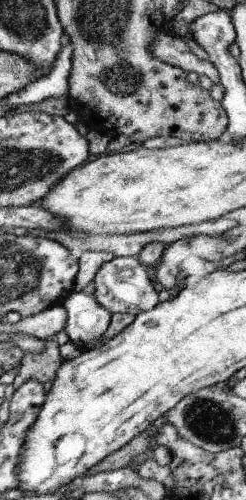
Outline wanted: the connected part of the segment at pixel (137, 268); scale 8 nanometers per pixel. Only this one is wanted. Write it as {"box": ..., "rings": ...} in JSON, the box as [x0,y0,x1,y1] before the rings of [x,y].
{"box":[90,257,163,315],"rings":[[[113,257],[104,262],[97,268],[90,283],[93,286],[93,298],[101,308],[106,308],[109,314],[136,315],[152,309],[163,298],[153,289],[145,266],[136,257]]]}

